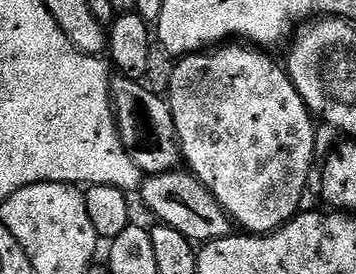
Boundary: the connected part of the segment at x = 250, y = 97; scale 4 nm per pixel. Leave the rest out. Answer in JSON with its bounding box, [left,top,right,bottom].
[167,45,319,235]

